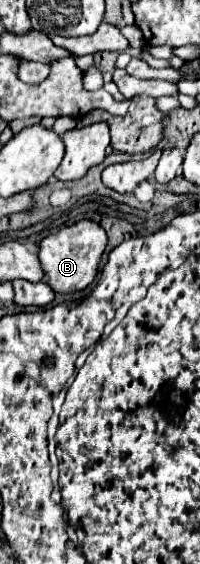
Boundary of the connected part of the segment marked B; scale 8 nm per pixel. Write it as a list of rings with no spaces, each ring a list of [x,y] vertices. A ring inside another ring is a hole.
[[[83,219],[71,227],[63,227],[55,235],[47,235],[41,241],[41,249],[37,253],[41,267],[45,271],[47,285],[55,293],[73,293],[73,291],[81,291],[87,285],[91,285],[97,275],[105,245],[107,245],[107,235],[105,235],[103,227],[99,227],[99,223],[93,223],[87,219]]]

